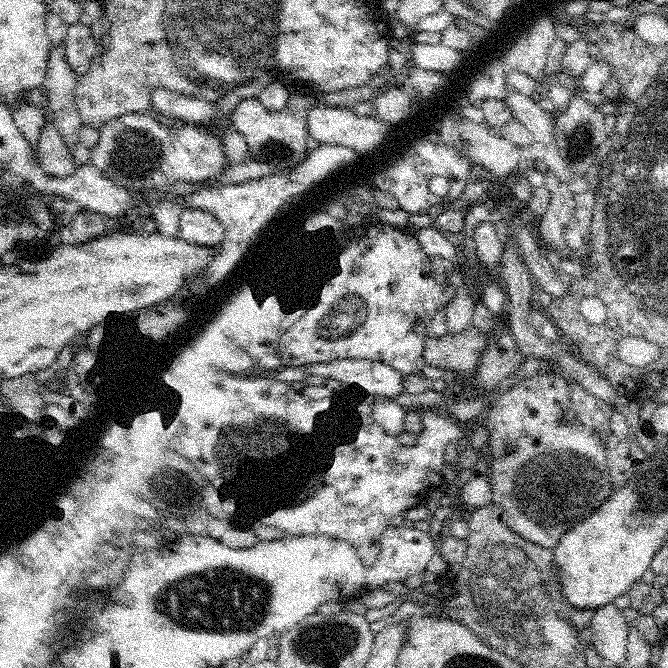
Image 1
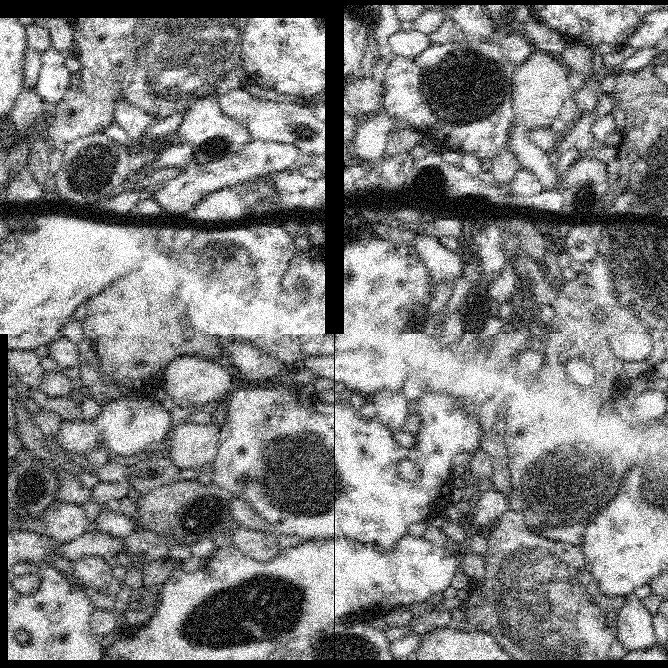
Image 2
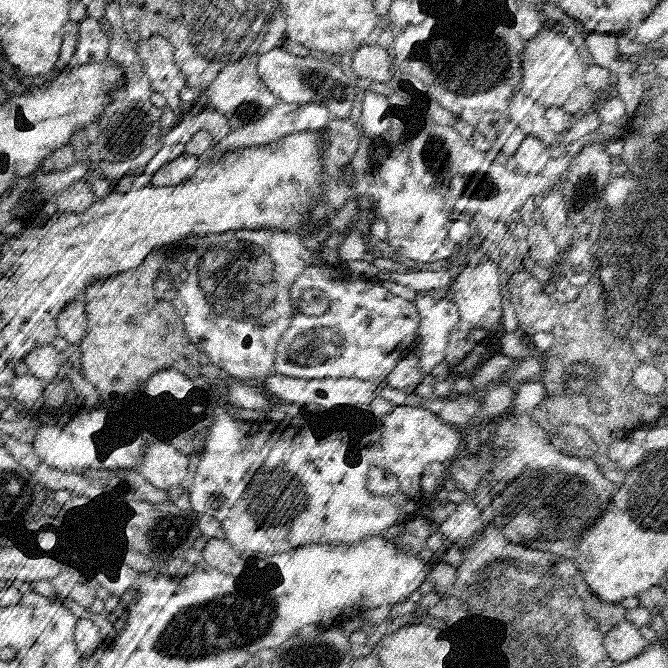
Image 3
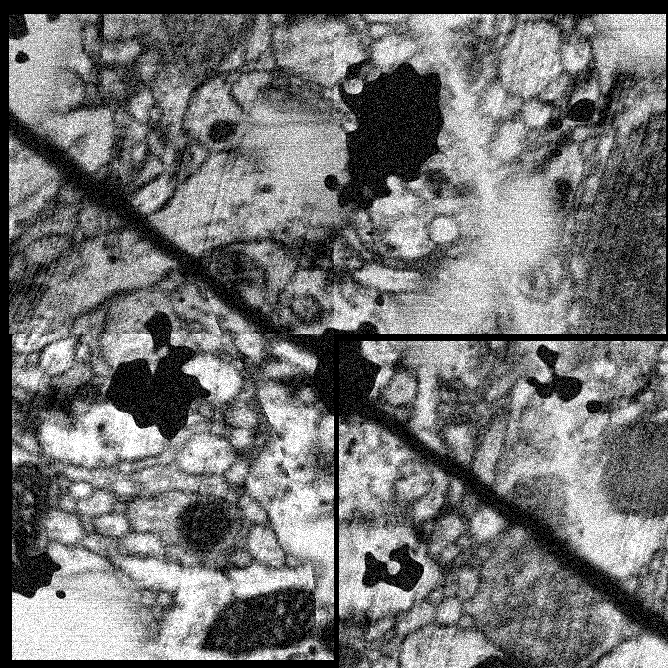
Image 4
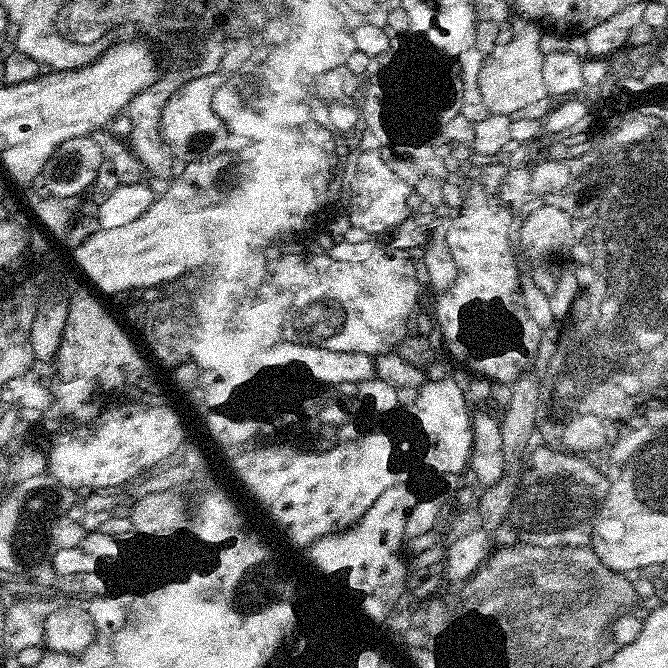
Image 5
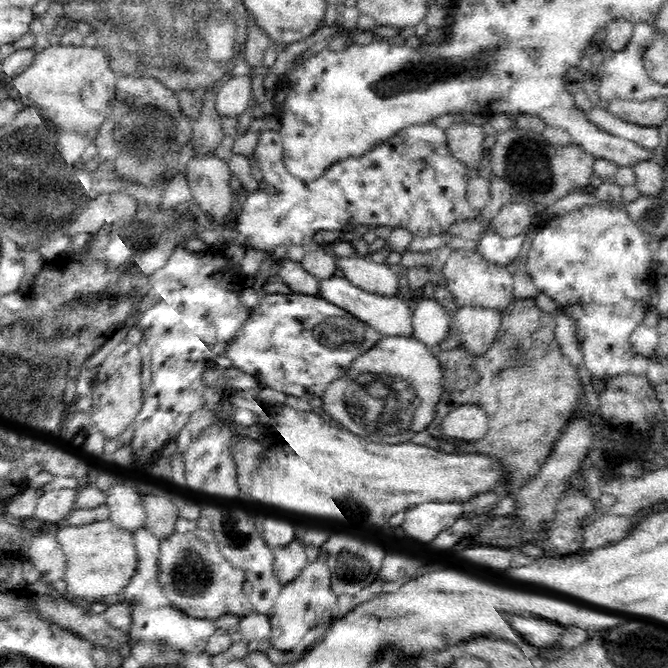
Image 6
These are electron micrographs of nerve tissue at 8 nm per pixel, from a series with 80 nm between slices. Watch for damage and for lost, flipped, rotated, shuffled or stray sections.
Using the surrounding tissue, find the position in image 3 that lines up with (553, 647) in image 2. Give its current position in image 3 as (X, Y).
(536, 655)

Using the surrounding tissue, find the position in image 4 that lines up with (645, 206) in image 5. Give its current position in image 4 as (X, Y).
(609, 227)

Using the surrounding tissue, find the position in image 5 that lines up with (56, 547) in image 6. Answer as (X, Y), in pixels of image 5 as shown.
(556, 77)

